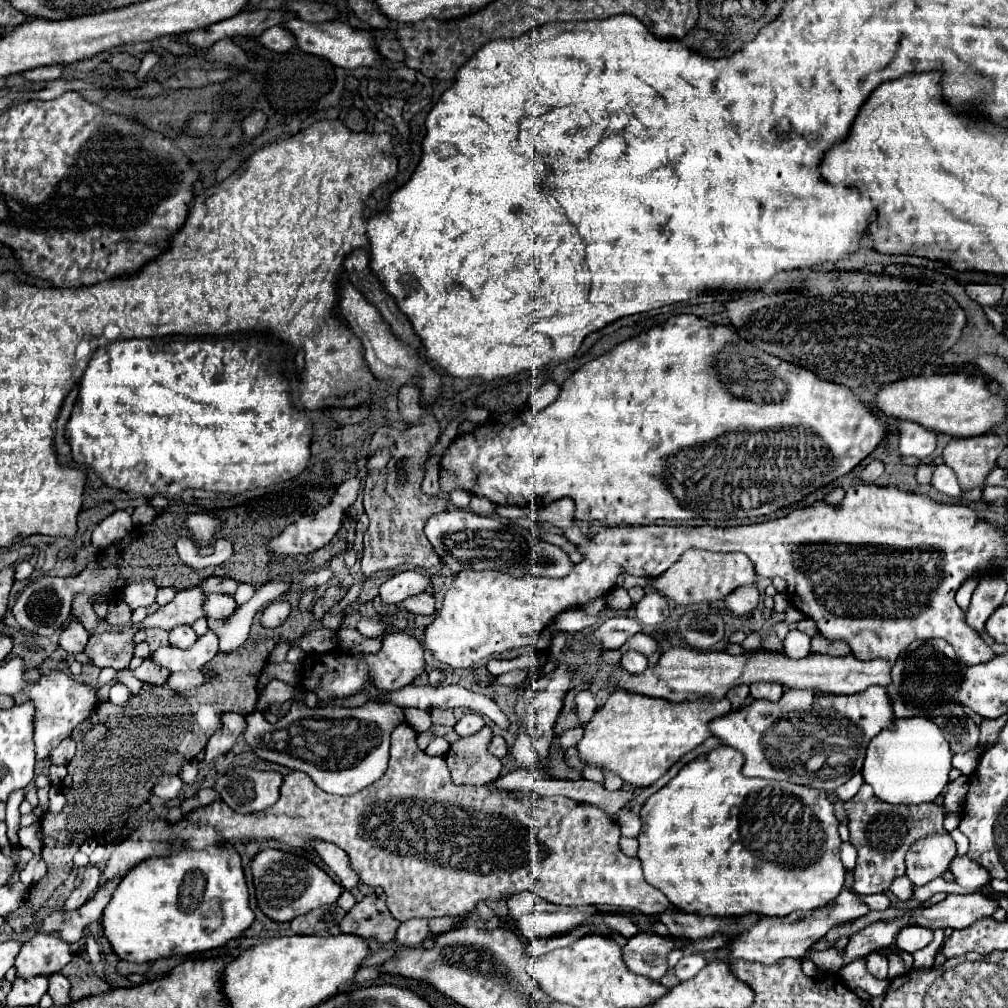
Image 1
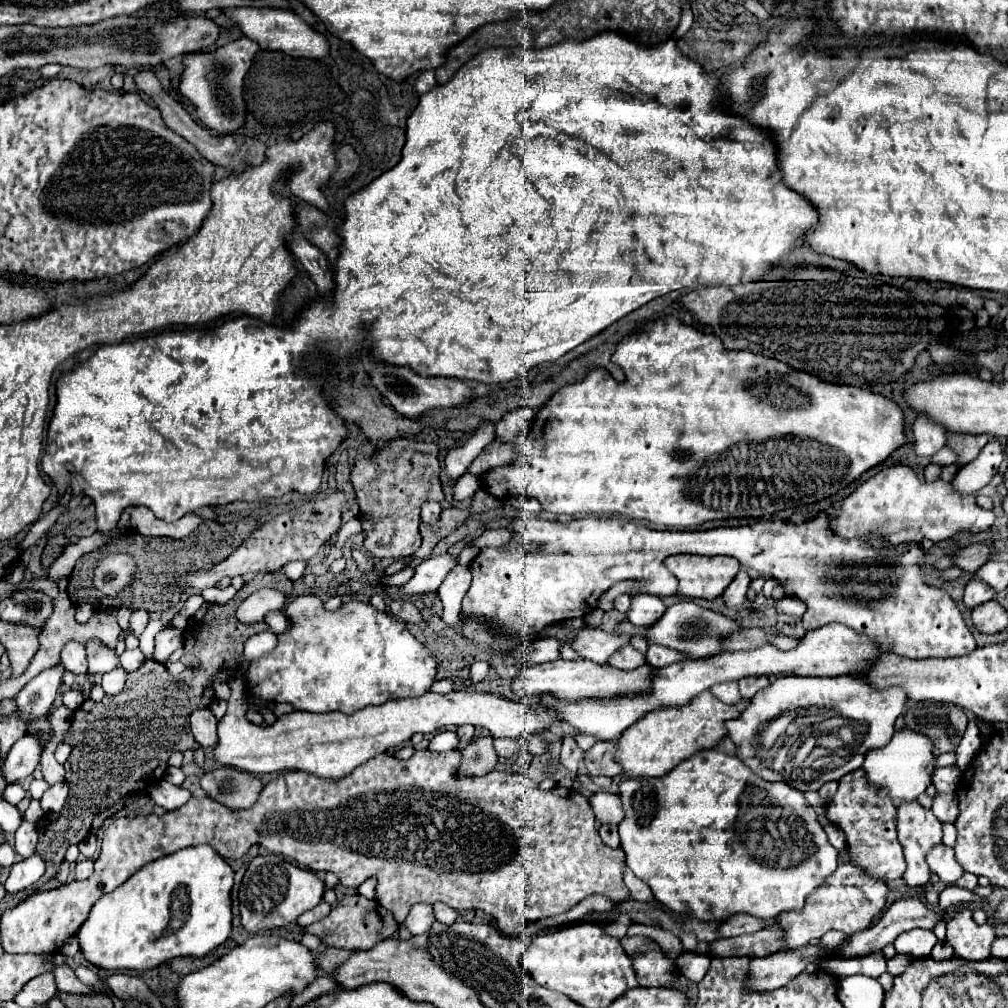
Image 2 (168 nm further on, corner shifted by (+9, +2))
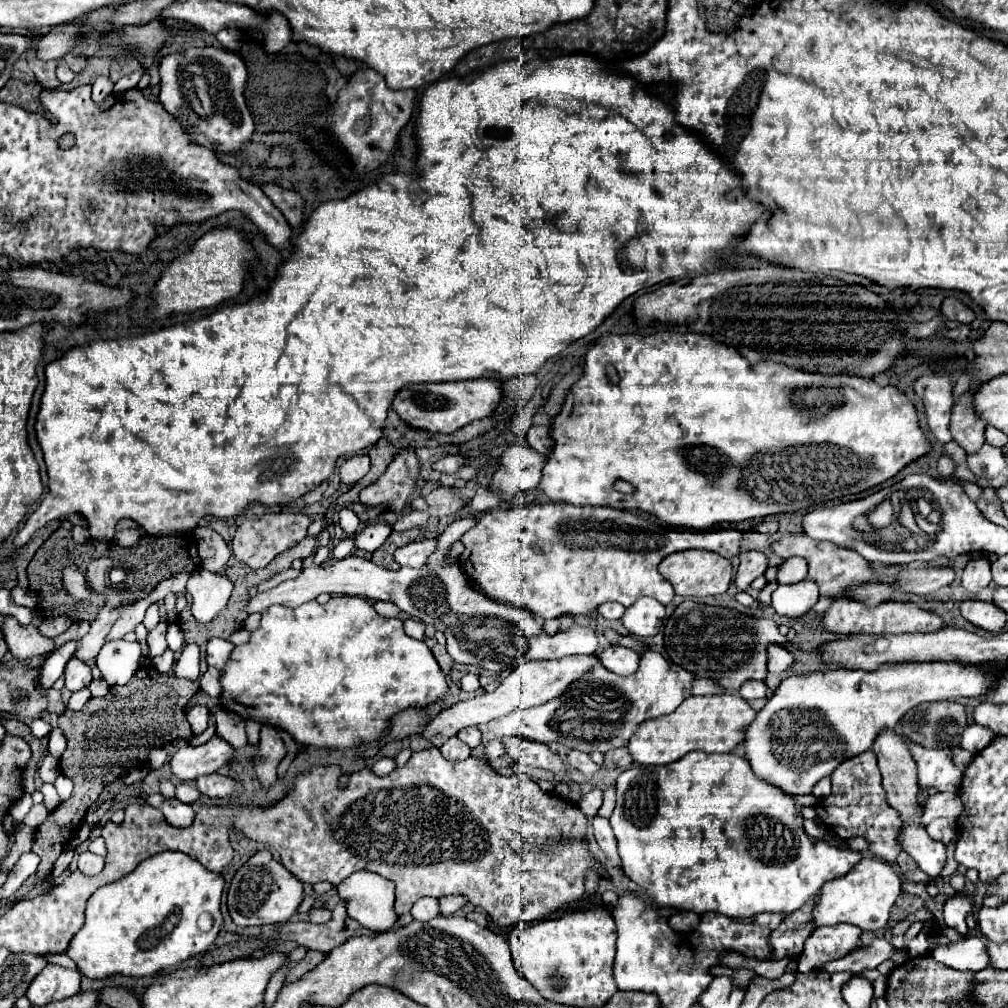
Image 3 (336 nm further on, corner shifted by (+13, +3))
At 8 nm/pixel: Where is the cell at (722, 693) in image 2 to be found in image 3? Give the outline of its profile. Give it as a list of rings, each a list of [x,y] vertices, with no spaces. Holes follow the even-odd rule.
[[[693,679],[691,685],[691,695],[711,695],[711,693],[719,693],[721,687],[713,687],[713,683],[709,683],[709,679]]]

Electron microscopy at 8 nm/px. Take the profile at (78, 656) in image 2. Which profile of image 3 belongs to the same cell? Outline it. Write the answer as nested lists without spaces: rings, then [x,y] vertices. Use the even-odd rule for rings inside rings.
[[[73,657],[73,659],[67,663],[63,677],[65,677],[65,687],[67,687],[71,693],[75,693],[75,691],[79,691],[79,689],[83,689],[83,687],[89,685],[89,681],[91,681],[91,671],[89,671],[89,667],[87,667],[85,663],[81,663],[79,659]]]

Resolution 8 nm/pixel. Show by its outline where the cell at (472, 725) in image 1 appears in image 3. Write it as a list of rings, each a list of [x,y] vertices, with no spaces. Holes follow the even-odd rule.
[[[465,727],[465,729],[461,729],[461,731],[457,733],[457,737],[459,737],[461,741],[465,741],[471,749],[481,743],[481,731],[479,731],[477,727]]]

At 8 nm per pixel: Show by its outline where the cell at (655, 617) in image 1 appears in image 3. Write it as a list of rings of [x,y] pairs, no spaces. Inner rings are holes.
[[[639,597],[621,617],[623,627],[637,637],[653,637],[665,621],[665,605],[653,597]]]

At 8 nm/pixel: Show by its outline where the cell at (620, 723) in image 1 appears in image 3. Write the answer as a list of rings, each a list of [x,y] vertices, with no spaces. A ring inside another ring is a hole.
[[[733,693],[693,697],[689,695],[673,713],[645,721],[627,743],[635,763],[667,765],[681,759],[685,753],[701,749],[705,753],[729,753],[745,741],[745,727],[753,723],[755,711],[751,705]]]

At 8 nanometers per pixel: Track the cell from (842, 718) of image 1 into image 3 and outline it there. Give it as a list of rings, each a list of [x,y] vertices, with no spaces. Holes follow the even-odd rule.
[[[907,661],[897,665],[883,665],[875,671],[863,669],[839,669],[809,675],[791,675],[773,693],[769,703],[757,713],[757,719],[747,727],[745,759],[751,763],[753,773],[779,787],[787,795],[809,795],[819,779],[831,775],[833,769],[845,759],[867,751],[881,729],[893,729],[897,721],[913,707],[921,703],[959,699],[959,697],[981,697],[999,679],[1003,663],[961,663],[953,661]]]

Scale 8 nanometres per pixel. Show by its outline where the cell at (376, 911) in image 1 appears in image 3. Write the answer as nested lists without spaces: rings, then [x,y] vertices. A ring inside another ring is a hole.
[[[339,903],[333,909],[333,919],[325,925],[305,923],[305,921],[287,921],[283,925],[277,925],[277,931],[279,931],[279,939],[283,941],[293,941],[307,949],[317,949],[325,953],[343,945],[351,937],[375,935],[373,931],[365,929],[363,925],[359,925],[355,919],[347,915],[345,903]]]

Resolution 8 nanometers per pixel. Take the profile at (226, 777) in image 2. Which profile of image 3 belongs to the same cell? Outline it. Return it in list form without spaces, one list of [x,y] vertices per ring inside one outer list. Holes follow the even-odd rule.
[[[211,773],[211,775],[203,775],[201,779],[197,779],[197,789],[207,797],[227,797],[233,791],[239,791],[241,785],[231,777]]]

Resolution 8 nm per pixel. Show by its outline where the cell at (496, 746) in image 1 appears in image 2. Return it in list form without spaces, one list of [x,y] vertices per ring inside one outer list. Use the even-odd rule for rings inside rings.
[[[497,738],[495,740],[495,752],[499,758],[509,758],[521,750],[525,750],[525,746],[521,746],[515,738]]]

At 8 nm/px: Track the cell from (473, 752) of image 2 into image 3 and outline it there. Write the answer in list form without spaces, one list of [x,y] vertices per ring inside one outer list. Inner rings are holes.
[[[493,739],[493,741],[487,743],[487,747],[485,747],[485,757],[487,757],[487,761],[493,761],[493,759],[501,757],[503,753],[505,753],[505,747],[503,747],[501,739]]]

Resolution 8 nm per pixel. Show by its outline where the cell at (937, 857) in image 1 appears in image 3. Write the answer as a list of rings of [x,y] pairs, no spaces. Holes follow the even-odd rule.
[[[883,729],[881,735],[875,737],[871,749],[875,751],[877,761],[879,761],[879,769],[881,769],[881,775],[883,775],[883,787],[887,791],[889,803],[901,813],[903,821],[921,821],[923,809],[917,805],[917,793],[919,793],[917,765],[915,765],[913,757],[909,755],[909,747],[905,745],[903,735],[895,729]]]

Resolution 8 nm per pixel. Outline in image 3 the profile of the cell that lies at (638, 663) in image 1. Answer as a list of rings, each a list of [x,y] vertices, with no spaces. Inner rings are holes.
[[[617,645],[607,647],[599,655],[599,661],[615,675],[633,675],[639,667],[639,659],[641,655],[637,651],[627,649],[627,647],[617,647]]]

